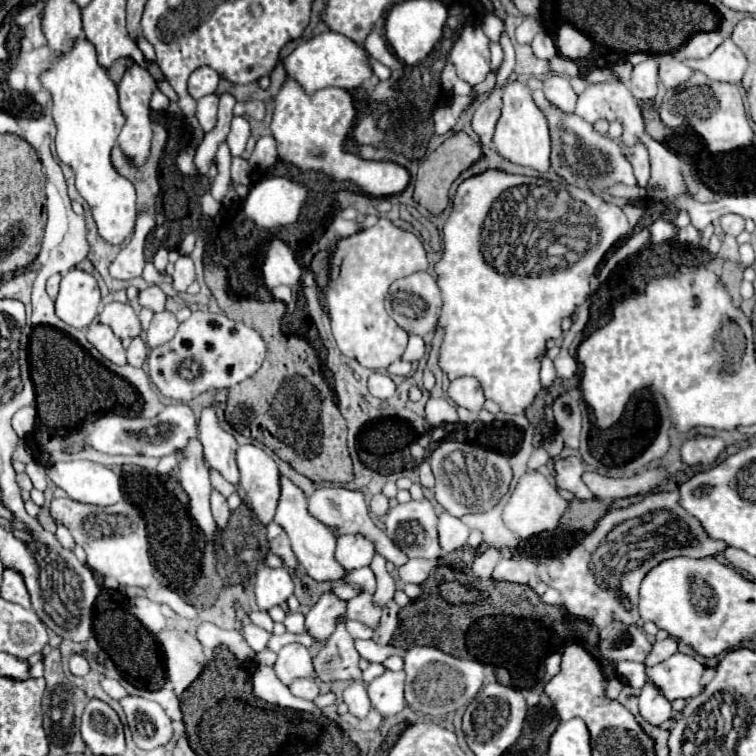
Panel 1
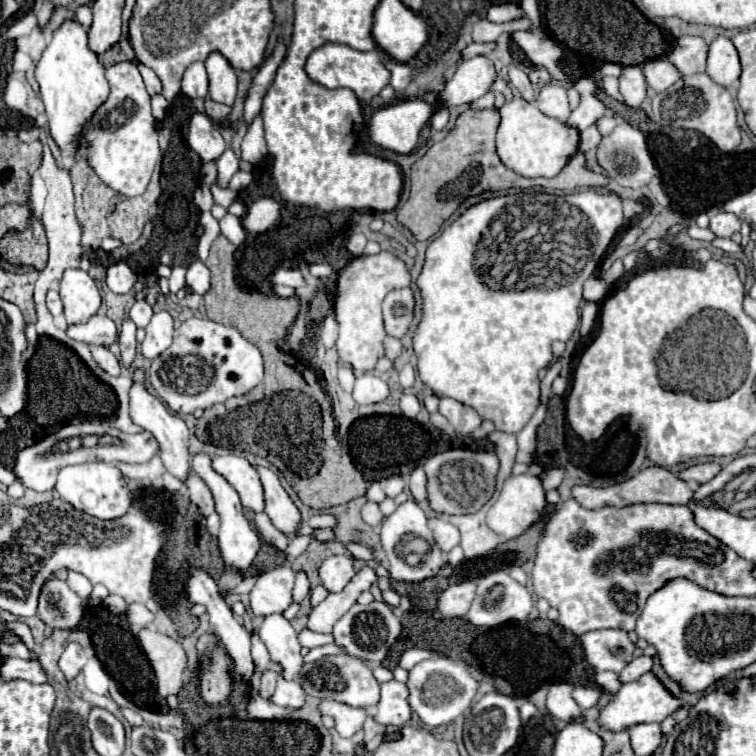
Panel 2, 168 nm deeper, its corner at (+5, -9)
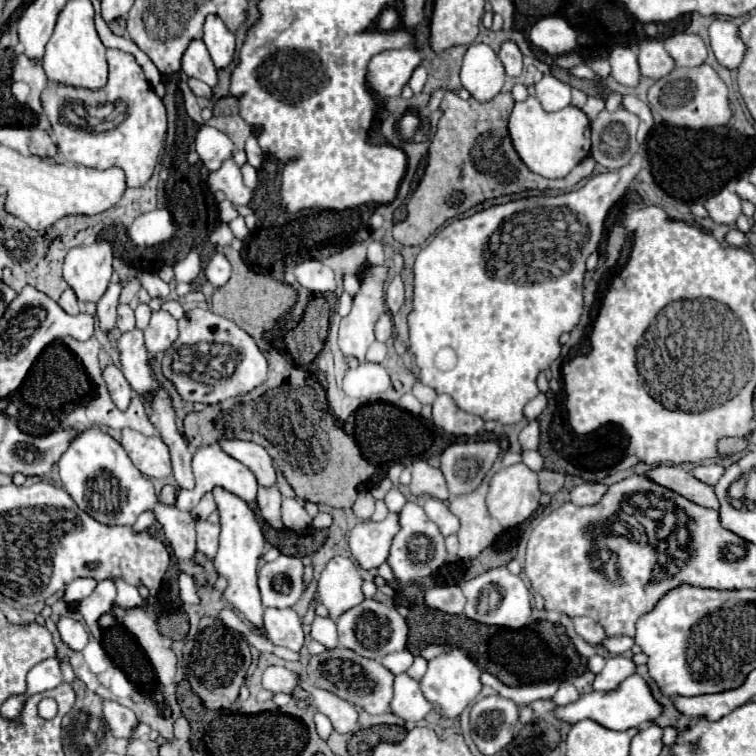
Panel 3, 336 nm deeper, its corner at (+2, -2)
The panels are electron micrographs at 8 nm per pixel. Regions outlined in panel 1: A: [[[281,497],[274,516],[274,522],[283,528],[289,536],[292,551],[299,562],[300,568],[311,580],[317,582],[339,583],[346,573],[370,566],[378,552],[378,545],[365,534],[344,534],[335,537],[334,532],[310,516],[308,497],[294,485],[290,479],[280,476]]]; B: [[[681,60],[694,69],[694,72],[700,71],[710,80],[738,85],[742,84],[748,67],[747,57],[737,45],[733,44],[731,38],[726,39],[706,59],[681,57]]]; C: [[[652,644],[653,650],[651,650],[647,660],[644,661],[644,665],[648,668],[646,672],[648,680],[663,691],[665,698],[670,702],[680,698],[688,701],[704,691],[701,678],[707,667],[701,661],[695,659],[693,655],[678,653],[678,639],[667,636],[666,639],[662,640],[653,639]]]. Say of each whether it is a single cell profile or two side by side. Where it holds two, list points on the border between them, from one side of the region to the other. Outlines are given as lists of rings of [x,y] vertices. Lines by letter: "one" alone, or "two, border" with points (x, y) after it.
A: two, border (336, 537), (334, 558), (347, 571)
B: one
C: two, border (677, 653), (675, 652), (665, 660), (652, 664), (648, 668)

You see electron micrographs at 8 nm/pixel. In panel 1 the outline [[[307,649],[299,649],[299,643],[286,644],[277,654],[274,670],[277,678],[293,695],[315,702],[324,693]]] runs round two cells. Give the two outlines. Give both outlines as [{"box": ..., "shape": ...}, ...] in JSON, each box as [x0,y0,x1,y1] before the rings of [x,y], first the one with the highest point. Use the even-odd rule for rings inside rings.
[{"box":[274,643,316,688],"shape":[[[299,643],[286,644],[277,654],[274,670],[277,678],[288,688],[298,678],[316,678],[316,671],[307,649],[299,649]]]},{"box":[288,678,324,702],"shape":[[[298,678],[288,687],[293,695],[315,702],[320,694],[324,693],[323,689],[319,690],[321,683],[317,678]]]}]

